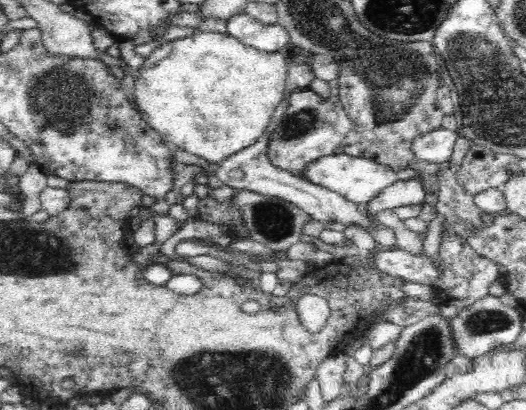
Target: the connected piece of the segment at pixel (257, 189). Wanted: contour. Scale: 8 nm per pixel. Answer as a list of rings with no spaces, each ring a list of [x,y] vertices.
[[[283,98],[280,104],[275,108],[274,114],[271,116],[271,122],[265,131],[265,134],[251,146],[239,151],[237,154],[230,156],[227,160],[218,164],[216,170],[216,178],[223,184],[236,188],[240,191],[254,192],[255,194],[265,195],[266,197],[280,198],[282,201],[290,202],[291,205],[298,209],[304,210],[306,215],[318,219],[323,223],[340,222],[345,226],[348,223],[358,223],[364,229],[370,232],[370,218],[359,212],[356,205],[346,201],[346,198],[340,194],[334,193],[323,186],[313,184],[310,181],[304,181],[294,177],[286,170],[276,169],[276,166],[270,164],[267,158],[266,148],[270,142],[270,134],[277,129],[279,118],[286,112],[288,99]]]

